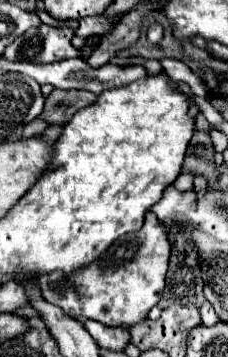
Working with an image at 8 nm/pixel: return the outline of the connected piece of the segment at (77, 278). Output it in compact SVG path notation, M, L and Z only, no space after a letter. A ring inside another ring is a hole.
M153 212L145 214L145 224L141 230L133 232L133 238L135 240L125 234L123 238L115 240L105 254L81 268L81 274L65 274L61 270L41 274L37 284L41 286L43 298L61 306L73 318L95 320L103 326L133 326L147 320L149 310L163 296L171 246L165 236L165 228L159 224Z

